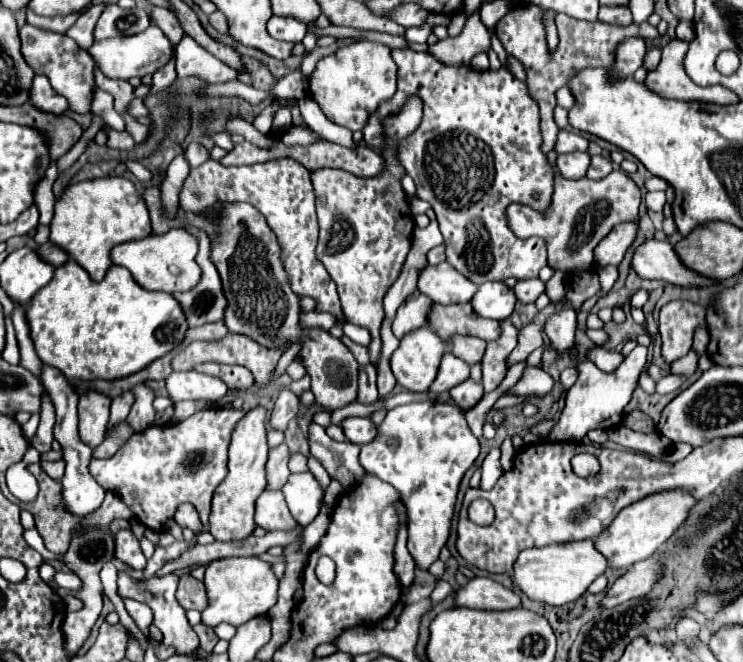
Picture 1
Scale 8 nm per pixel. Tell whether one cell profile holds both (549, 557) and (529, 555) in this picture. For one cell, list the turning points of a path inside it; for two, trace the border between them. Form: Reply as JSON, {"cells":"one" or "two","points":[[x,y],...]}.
{"cells":"one","points":[[539,556]]}

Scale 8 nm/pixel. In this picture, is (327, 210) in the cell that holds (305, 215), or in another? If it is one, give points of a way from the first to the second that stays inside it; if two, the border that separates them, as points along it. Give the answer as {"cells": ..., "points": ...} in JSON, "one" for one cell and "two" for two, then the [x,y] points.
{"cells":"two","points":[[311,172],[311,180],[315,191],[315,206],[317,211],[317,220],[319,223],[319,239],[315,252],[316,257],[324,264],[325,267]]}

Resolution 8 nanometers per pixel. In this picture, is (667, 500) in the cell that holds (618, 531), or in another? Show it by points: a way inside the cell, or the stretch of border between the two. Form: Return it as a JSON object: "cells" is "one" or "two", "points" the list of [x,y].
{"cells":"one","points":[[629,526]]}

